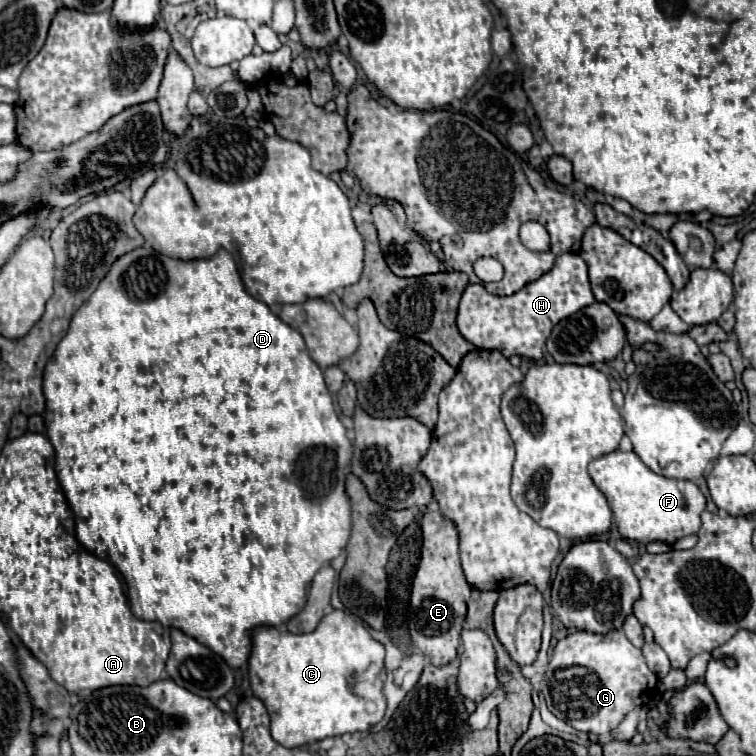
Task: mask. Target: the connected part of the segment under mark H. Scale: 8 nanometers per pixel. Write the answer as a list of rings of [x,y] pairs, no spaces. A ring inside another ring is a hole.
[[[566,253],[556,257],[556,267],[544,273],[540,279],[524,285],[518,293],[510,297],[490,295],[484,285],[466,285],[456,325],[460,335],[478,349],[498,349],[504,357],[520,355],[526,359],[542,359],[546,339],[552,327],[572,313],[584,309],[586,305],[594,303],[594,295],[588,281],[588,269],[580,255]]]

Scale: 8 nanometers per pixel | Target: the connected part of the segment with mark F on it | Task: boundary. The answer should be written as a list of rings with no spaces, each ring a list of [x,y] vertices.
[[[622,419],[622,429],[624,429],[624,435],[618,443],[618,449],[602,457],[596,457],[588,465],[588,473],[594,485],[604,493],[604,497],[610,503],[614,523],[620,535],[628,541],[648,545],[652,541],[674,543],[686,535],[698,533],[700,513],[706,507],[706,499],[702,491],[694,485],[694,481],[668,479],[650,471],[632,450],[634,445],[630,437],[626,435],[624,419]]]

